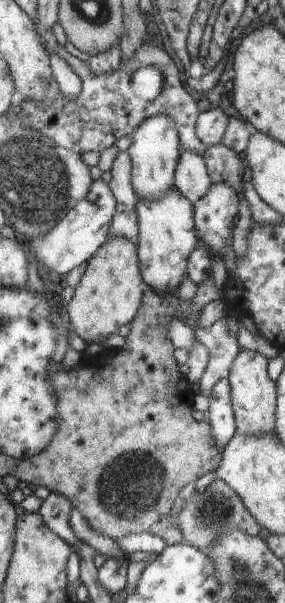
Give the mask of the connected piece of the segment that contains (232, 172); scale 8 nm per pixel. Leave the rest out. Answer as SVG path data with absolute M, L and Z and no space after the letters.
M222 144L207 146L202 156L212 183L230 183L230 187L234 189L234 193L242 197L244 193L244 182L248 179L248 170L243 156Z

